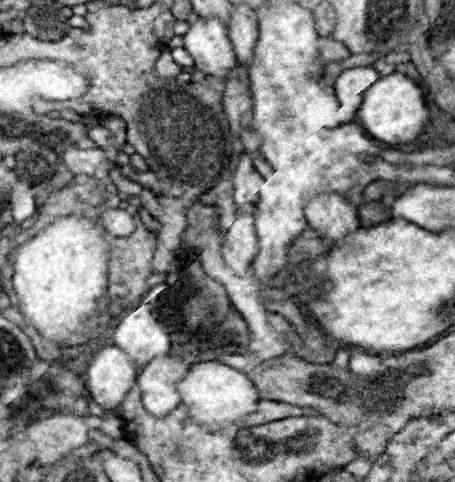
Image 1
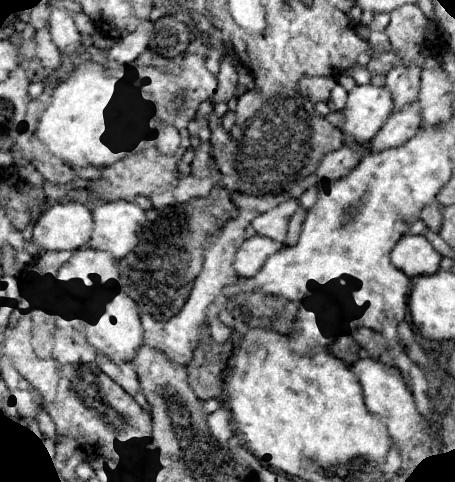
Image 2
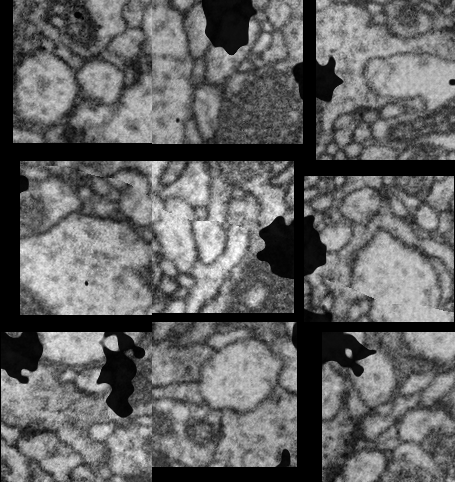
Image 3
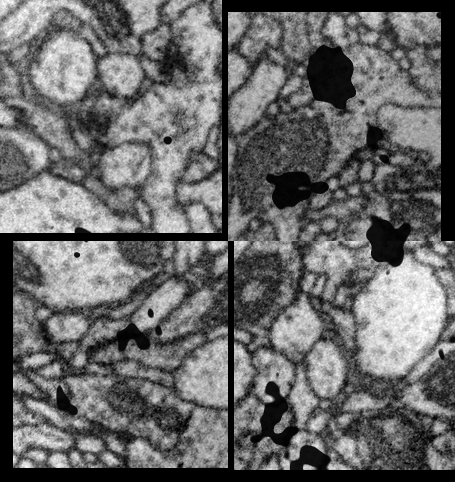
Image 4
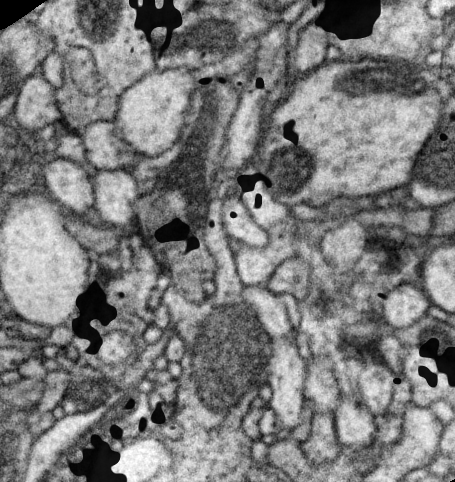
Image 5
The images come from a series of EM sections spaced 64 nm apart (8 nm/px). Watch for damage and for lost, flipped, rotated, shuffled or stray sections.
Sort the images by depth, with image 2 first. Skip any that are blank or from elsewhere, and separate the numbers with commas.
2, 1, 3, 4, 5

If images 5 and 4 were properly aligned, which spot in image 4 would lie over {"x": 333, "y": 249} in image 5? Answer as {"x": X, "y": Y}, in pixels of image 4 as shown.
{"x": 142, "y": 162}

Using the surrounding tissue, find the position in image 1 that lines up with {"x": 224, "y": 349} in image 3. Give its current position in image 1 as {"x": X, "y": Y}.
{"x": 231, "y": 370}

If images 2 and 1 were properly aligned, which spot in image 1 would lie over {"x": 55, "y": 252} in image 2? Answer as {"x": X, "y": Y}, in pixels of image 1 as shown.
{"x": 127, "y": 397}

